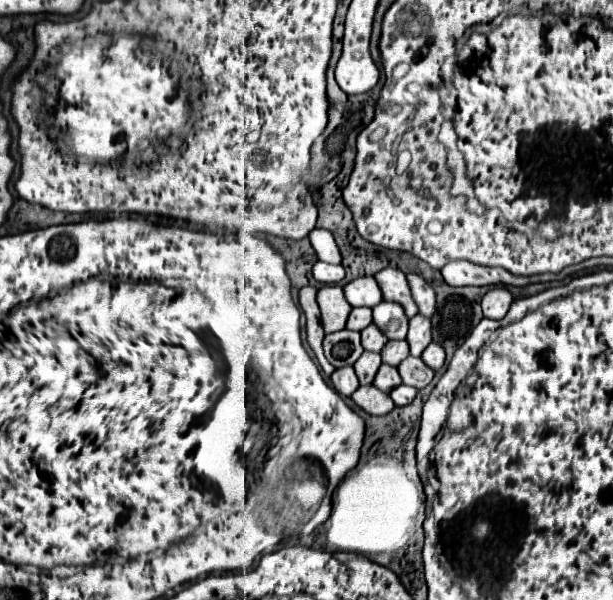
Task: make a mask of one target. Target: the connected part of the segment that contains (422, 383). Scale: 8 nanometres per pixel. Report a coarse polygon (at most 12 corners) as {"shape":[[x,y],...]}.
{"shape":[[420,357],[398,365],[406,385],[424,389],[434,371]]}

